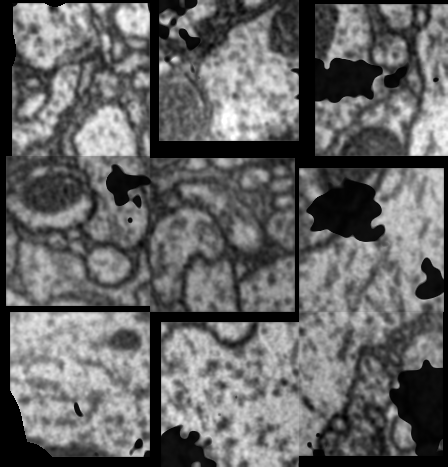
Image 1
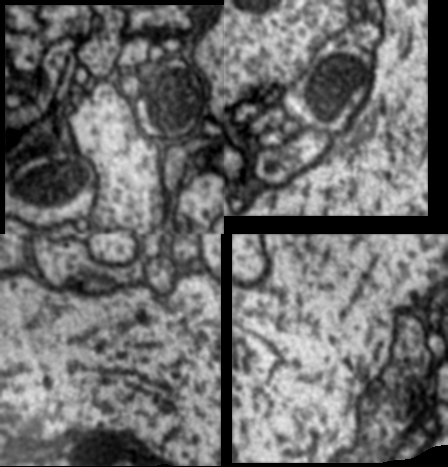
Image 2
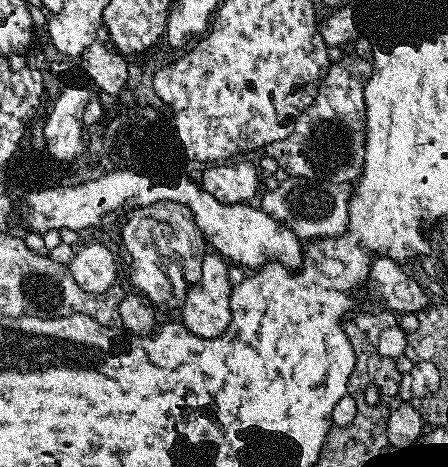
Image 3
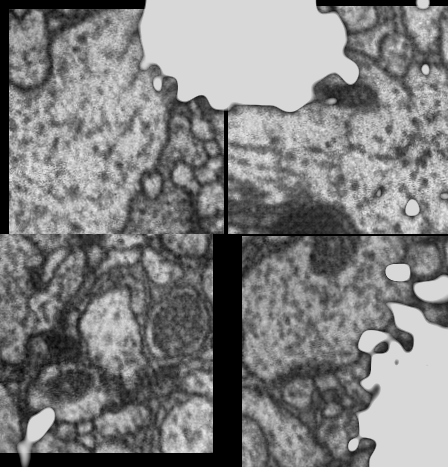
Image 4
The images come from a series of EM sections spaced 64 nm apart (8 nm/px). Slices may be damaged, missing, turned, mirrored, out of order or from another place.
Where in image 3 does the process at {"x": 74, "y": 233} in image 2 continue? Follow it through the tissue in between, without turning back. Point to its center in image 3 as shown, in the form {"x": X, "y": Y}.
{"x": 36, "y": 244}

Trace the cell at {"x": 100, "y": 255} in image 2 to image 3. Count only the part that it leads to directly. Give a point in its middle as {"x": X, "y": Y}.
{"x": 94, "y": 268}

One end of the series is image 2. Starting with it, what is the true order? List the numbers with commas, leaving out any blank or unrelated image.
2, 1, 4, 3

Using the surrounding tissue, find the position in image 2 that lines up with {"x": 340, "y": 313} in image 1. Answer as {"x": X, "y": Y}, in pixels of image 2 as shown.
{"x": 374, "y": 271}

